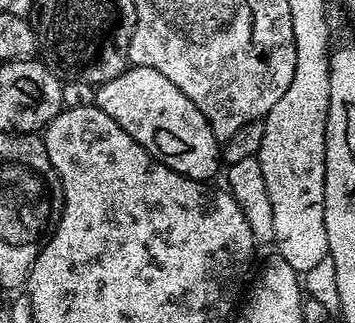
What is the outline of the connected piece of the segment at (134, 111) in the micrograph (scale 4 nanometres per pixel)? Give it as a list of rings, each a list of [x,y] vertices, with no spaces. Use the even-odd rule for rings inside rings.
[[[146,66],[125,68],[118,78],[110,78],[110,82],[97,87],[95,105],[110,114],[155,160],[186,178],[208,182],[222,168],[222,144],[214,130],[210,130],[210,122],[206,122],[202,110],[198,110],[182,90],[178,90],[166,74],[158,74],[158,70]]]

